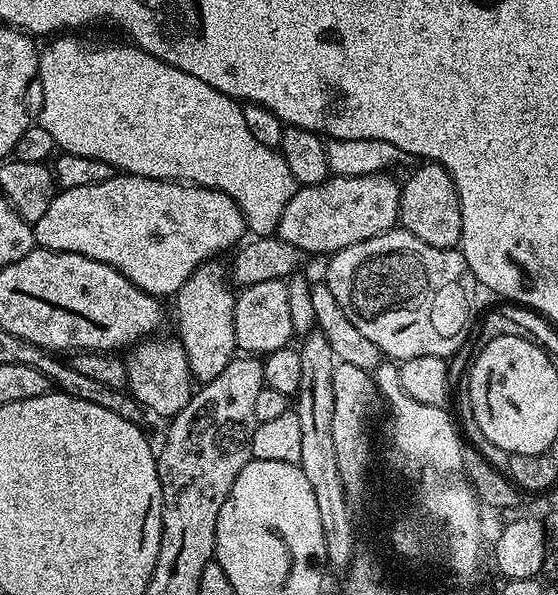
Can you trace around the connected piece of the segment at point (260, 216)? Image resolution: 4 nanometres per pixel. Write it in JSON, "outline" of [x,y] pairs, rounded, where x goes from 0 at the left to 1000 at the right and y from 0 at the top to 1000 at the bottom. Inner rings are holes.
{"outline":[[[124,57],[111,59],[108,64],[95,64],[88,74],[72,82],[66,96],[66,126],[70,139],[77,145],[77,178],[70,190],[70,213],[84,218],[91,225],[97,244],[109,255],[142,259],[149,266],[170,266],[177,272],[192,272],[211,291],[235,296],[254,296],[272,303],[314,303],[333,309],[353,309],[358,316],[376,316],[392,319],[407,326],[428,346],[428,353],[439,368],[441,385],[455,398],[491,395],[507,366],[507,353],[514,339],[536,314],[529,292],[522,292],[522,279],[514,279],[509,261],[496,249],[480,249],[450,225],[448,213],[443,212],[441,200],[434,188],[434,176],[427,170],[414,166],[407,158],[385,151],[385,145],[371,145],[371,138],[362,138],[358,131],[306,111],[297,101],[278,97],[263,91],[254,81],[224,74],[195,74],[190,81],[158,81],[152,74],[143,74]]]}

